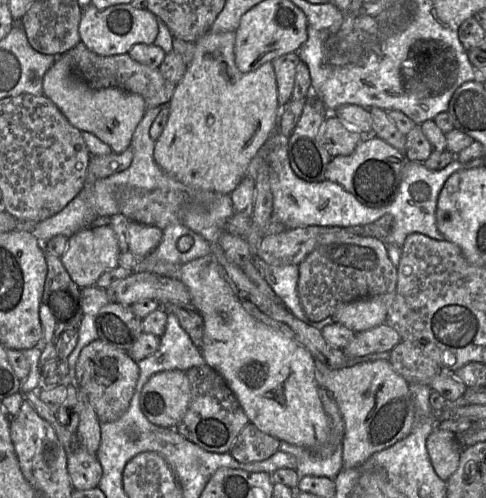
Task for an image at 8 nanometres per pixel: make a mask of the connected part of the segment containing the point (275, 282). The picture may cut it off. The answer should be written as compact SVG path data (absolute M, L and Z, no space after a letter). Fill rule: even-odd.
M260 263L260 269L271 289L286 308L298 319L321 330L326 325L334 323L332 317L319 322L310 320L305 314L298 294L299 264L270 266Z

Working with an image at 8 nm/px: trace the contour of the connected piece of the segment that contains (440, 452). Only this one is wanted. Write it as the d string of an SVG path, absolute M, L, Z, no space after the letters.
M435 428L426 440L426 449L435 473L447 482L459 464L462 448L458 436Z

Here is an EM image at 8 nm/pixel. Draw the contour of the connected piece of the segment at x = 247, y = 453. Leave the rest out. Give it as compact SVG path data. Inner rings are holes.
M248 423L234 441L230 454L241 463L259 462L279 450L280 440Z

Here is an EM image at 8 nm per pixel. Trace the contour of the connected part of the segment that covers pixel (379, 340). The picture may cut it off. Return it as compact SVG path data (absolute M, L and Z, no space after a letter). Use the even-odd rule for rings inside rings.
M386 322L356 333L344 348L347 357L361 357L372 353L390 352L401 341L399 333Z

